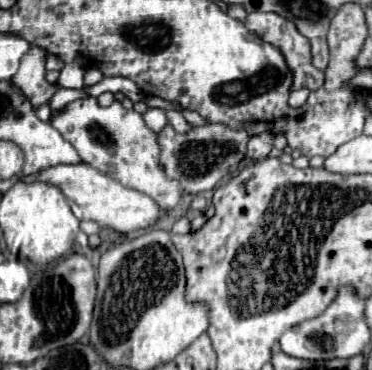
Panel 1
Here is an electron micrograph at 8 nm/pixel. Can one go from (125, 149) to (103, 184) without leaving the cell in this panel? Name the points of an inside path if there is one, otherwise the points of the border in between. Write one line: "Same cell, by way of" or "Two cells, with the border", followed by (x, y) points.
Two cells, with the border (82, 162), (91, 165), (91, 167), (94, 167), (101, 173), (110, 174), (121, 185), (148, 195), (166, 216)

